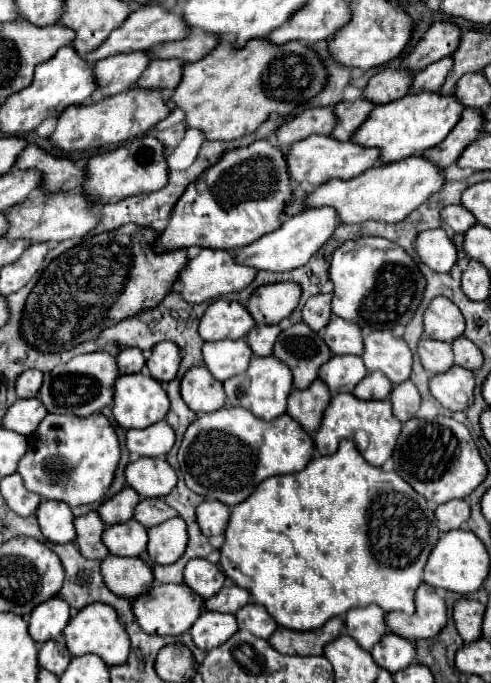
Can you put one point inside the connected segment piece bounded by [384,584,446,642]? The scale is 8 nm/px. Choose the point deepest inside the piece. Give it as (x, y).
(430, 616)

